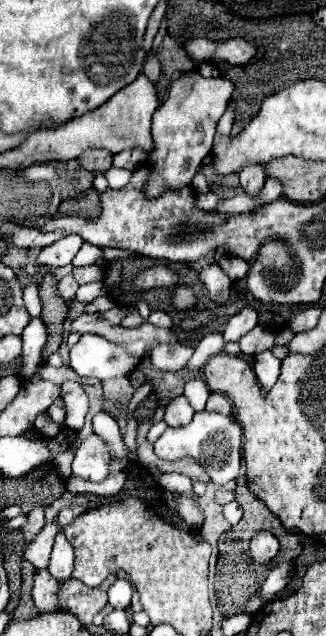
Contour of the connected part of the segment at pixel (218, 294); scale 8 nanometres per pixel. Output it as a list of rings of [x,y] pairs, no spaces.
[[[212,264],[200,272],[200,278],[204,286],[208,289],[208,294],[212,302],[216,304],[226,304],[228,294],[230,294],[230,278],[222,272],[218,264]]]

